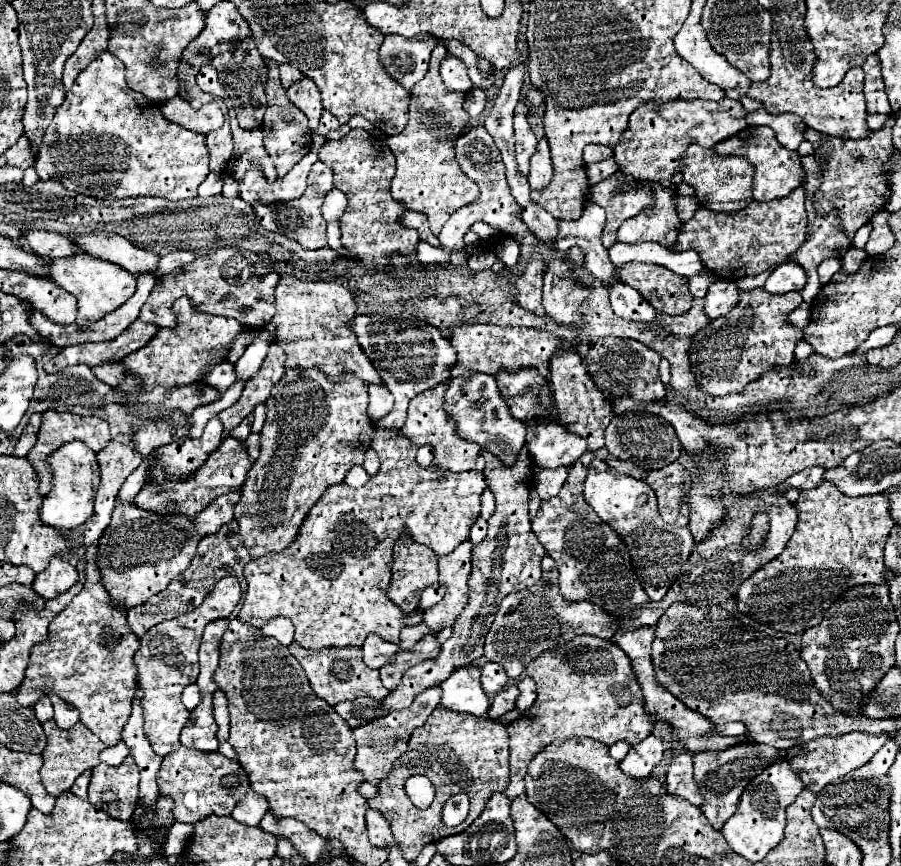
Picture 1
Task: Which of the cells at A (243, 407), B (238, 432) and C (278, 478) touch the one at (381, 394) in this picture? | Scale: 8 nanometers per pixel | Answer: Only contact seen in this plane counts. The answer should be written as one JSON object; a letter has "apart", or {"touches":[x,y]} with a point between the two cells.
{"A":"apart","B":"apart","C":{"touches":[367,405]}}

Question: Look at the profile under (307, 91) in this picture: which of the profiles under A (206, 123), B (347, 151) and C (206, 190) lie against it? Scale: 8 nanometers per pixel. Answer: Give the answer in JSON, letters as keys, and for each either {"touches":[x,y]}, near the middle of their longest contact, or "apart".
{"A":"apart","B":"apart","C":"apart"}

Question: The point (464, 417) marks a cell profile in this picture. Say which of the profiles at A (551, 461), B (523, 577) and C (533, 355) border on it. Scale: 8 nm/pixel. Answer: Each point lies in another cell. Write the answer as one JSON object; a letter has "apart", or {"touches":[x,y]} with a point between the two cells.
{"A":{"touches":[526,432]},"B":{"touches":[500,459]},"C":{"touches":[473,372]}}

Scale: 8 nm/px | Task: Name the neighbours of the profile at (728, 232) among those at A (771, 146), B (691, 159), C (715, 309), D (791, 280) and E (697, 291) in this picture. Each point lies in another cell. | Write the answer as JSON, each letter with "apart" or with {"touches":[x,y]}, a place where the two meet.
{"A":{"touches":[777,198]},"B":{"touches":[726,212]},"C":{"touches":[727,279]},"D":{"touches":[780,264]},"E":{"touches":[711,271]}}

